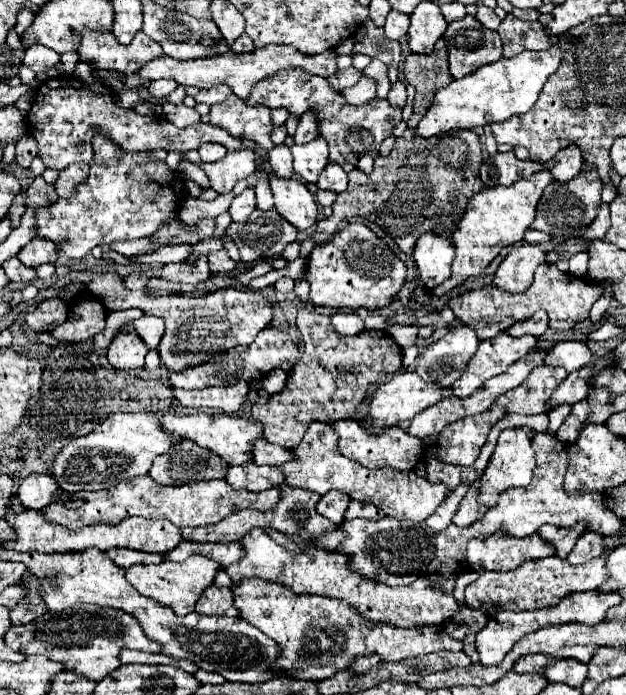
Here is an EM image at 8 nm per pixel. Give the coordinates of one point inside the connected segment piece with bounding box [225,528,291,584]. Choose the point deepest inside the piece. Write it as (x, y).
(263, 557)

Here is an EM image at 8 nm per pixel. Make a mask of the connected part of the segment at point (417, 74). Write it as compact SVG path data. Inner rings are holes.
M441 38L435 44L433 54L409 54L405 60L405 80L415 86L415 102L413 102L413 120L425 114L429 108L435 90L445 84L451 84L453 76L449 74L449 60L447 60L447 44Z

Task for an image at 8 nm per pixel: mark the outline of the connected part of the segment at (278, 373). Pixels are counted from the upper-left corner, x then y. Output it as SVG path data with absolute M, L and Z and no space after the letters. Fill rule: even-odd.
M274 369L262 380L262 388L270 395L278 393L285 387L288 375L281 369Z

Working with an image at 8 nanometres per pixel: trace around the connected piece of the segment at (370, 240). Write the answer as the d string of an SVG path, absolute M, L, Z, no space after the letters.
M353 222L339 230L331 242L315 246L305 278L311 284L311 302L327 308L379 310L393 302L407 278L407 266L365 224Z

